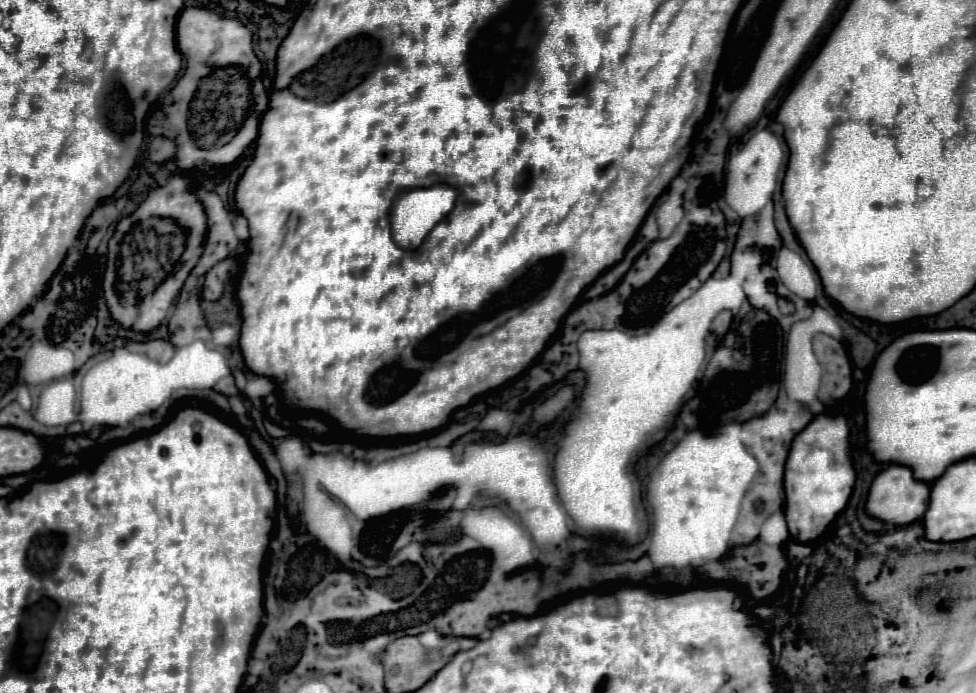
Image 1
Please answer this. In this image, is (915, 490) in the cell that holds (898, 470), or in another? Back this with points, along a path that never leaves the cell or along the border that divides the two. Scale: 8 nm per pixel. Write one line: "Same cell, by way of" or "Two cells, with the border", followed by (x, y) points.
Same cell, by way of (906, 480)

